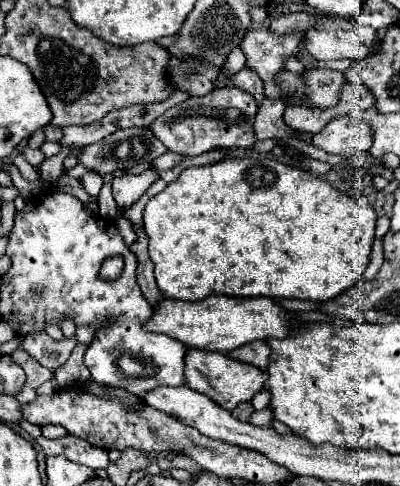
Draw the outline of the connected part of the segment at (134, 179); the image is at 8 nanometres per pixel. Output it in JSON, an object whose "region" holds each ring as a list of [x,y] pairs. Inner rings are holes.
{"region":[[[148,168],[142,174],[122,174],[116,176],[112,182],[112,192],[114,200],[118,206],[132,206],[156,180],[158,180],[158,170]]]}

